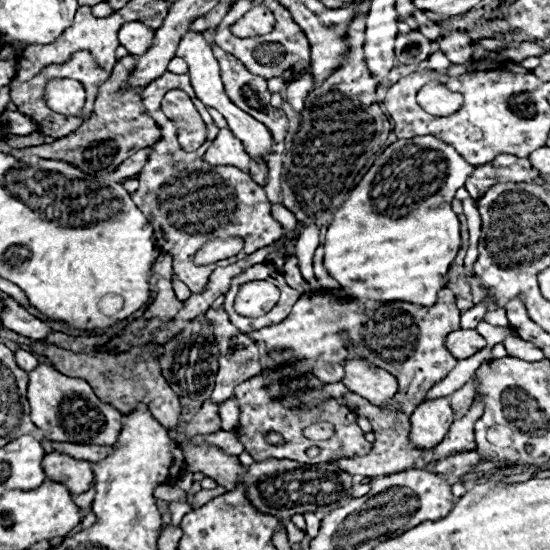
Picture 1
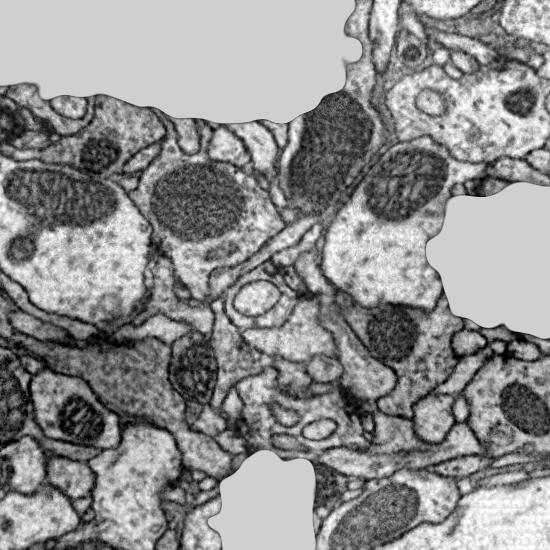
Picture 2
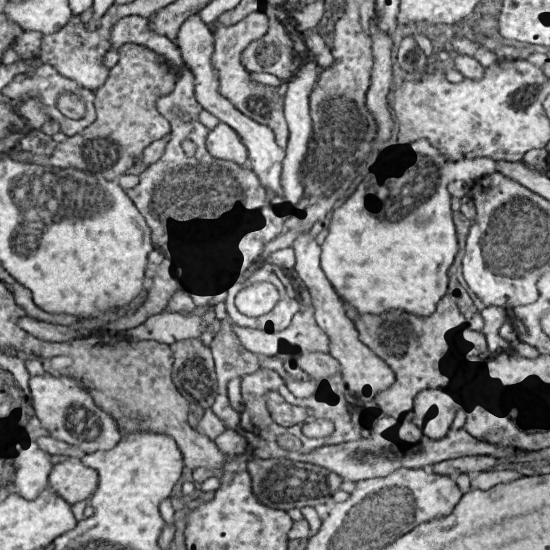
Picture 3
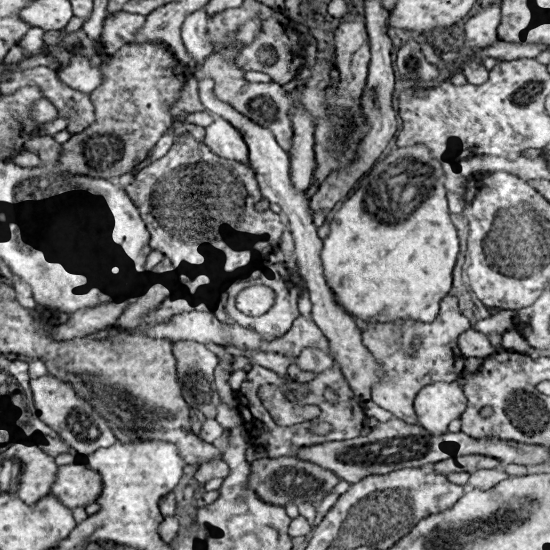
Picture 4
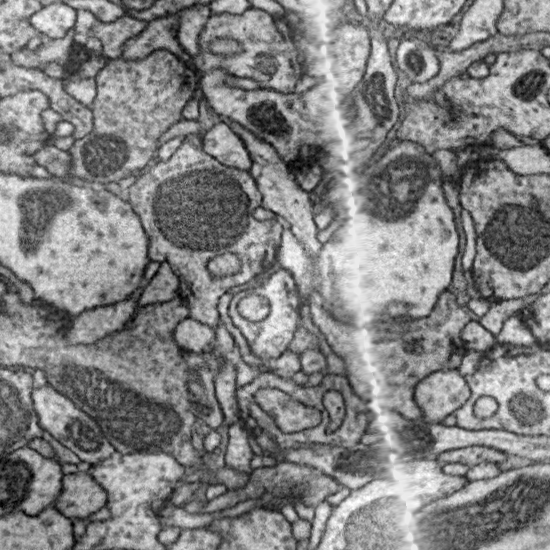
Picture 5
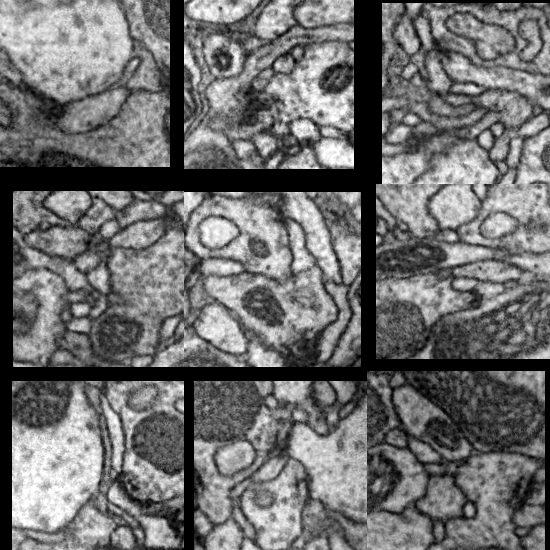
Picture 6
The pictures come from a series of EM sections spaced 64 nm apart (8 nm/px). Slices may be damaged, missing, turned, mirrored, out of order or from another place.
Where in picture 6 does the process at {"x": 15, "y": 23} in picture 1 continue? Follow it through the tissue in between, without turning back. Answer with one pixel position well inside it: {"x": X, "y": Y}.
{"x": 70, "y": 204}

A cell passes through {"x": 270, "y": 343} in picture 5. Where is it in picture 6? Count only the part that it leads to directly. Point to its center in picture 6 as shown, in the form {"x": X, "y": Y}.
{"x": 277, "y": 527}

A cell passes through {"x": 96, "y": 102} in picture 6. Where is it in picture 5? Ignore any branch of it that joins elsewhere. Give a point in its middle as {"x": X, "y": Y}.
{"x": 91, "y": 325}

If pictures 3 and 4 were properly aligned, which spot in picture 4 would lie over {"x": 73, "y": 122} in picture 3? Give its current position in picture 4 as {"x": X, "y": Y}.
{"x": 73, "y": 122}

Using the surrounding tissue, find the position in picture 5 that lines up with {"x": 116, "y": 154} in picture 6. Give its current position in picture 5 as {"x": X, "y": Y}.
{"x": 131, "y": 361}

